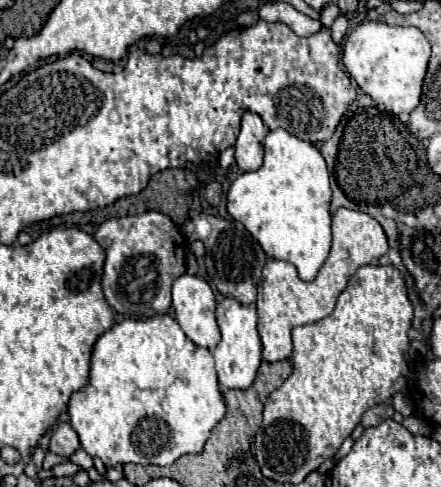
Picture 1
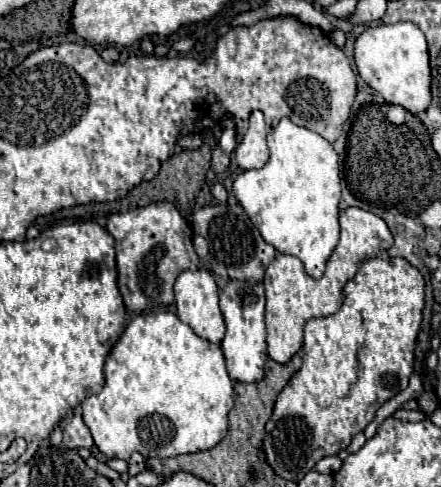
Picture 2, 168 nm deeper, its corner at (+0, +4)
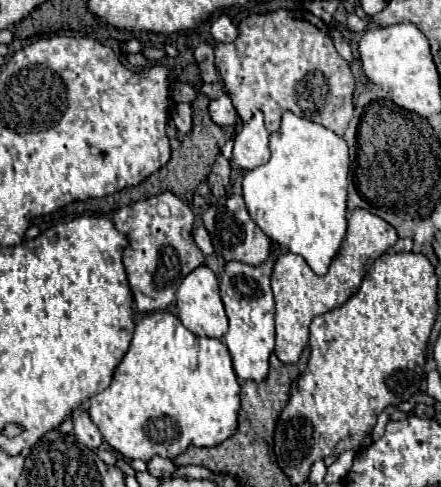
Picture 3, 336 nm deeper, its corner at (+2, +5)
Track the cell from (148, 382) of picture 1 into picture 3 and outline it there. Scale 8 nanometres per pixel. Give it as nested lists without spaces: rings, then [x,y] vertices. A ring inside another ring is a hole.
[[[159,310],[143,316],[135,324],[131,346],[115,368],[111,386],[89,400],[89,416],[99,428],[103,442],[125,458],[149,460],[155,454],[161,458],[175,458],[189,446],[215,446],[235,432],[239,390],[241,386],[231,368],[227,346],[217,338],[195,336],[175,314]]]

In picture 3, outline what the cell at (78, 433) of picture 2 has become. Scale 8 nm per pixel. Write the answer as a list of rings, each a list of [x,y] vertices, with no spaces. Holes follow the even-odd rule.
[[[87,412],[77,414],[73,418],[73,426],[75,426],[75,430],[73,430],[75,440],[79,440],[87,448],[99,448],[99,444],[103,442],[103,438],[101,438],[97,426],[91,422],[91,418],[89,418]]]

